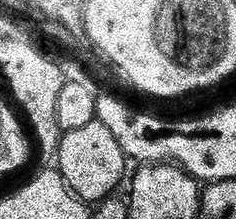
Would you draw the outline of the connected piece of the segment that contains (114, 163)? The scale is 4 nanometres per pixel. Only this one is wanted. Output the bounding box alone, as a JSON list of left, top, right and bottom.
[56,121,127,203]

